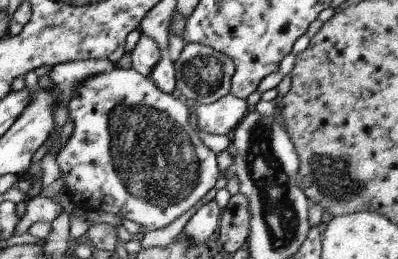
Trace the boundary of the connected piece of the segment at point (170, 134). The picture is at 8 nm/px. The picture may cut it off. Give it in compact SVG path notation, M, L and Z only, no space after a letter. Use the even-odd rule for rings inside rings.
M119 67L113 69L113 71L109 71L109 73L99 73L99 75L87 77L85 83L81 81L73 91L75 93L71 95L71 99L65 105L68 111L68 117L73 120L74 129L67 141L56 153L55 161L60 169L61 185L64 185L66 188L68 198L75 208L82 209L83 211L91 210L111 213L111 215L117 215L120 219L129 219L129 221L141 225L142 229L147 232L153 231L154 229L161 229L161 227L169 225L173 219L177 219L179 215L187 213L215 185L217 177L221 174L221 171L217 169L217 163L215 161L216 154L201 143L197 131L191 127L191 123L189 123L190 109L185 107L183 98L175 99L171 94L159 91L153 81L149 79L149 76L143 77L143 75L139 75L133 68L122 69Z

